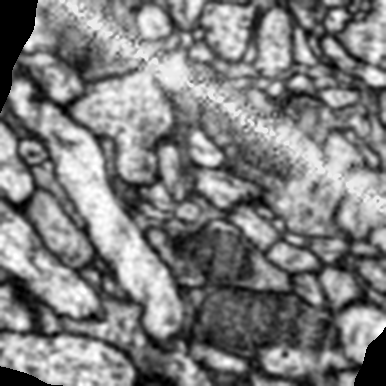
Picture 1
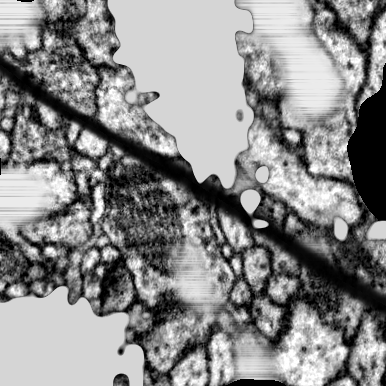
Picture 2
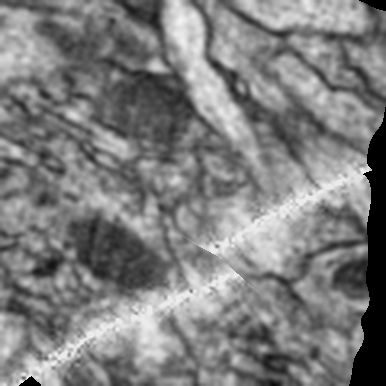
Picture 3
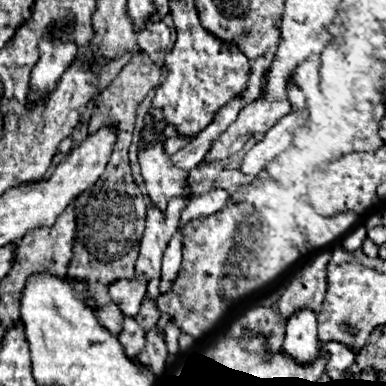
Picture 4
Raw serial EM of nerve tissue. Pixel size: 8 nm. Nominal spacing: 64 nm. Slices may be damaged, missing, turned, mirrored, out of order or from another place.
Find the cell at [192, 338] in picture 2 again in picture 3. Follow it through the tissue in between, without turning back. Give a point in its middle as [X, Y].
[11, 214]

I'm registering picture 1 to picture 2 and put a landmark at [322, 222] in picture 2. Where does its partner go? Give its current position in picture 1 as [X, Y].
[183, 325]

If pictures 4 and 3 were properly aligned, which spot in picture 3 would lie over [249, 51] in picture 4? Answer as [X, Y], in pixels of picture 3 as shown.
[303, 284]

